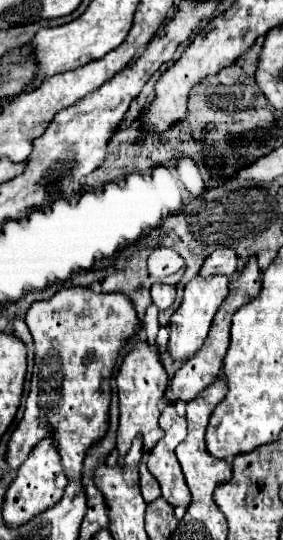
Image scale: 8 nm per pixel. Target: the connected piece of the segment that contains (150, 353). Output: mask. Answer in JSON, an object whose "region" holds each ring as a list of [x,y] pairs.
{"region":[[[146,340],[136,342],[132,350],[126,354],[118,370],[116,384],[118,384],[118,398],[120,398],[120,428],[118,428],[118,454],[120,456],[118,458],[124,458],[134,436],[138,434],[142,434],[144,450],[148,452],[164,436],[164,430],[158,426],[158,418],[160,418],[160,402],[168,386],[168,374],[162,366],[158,348]]]}

